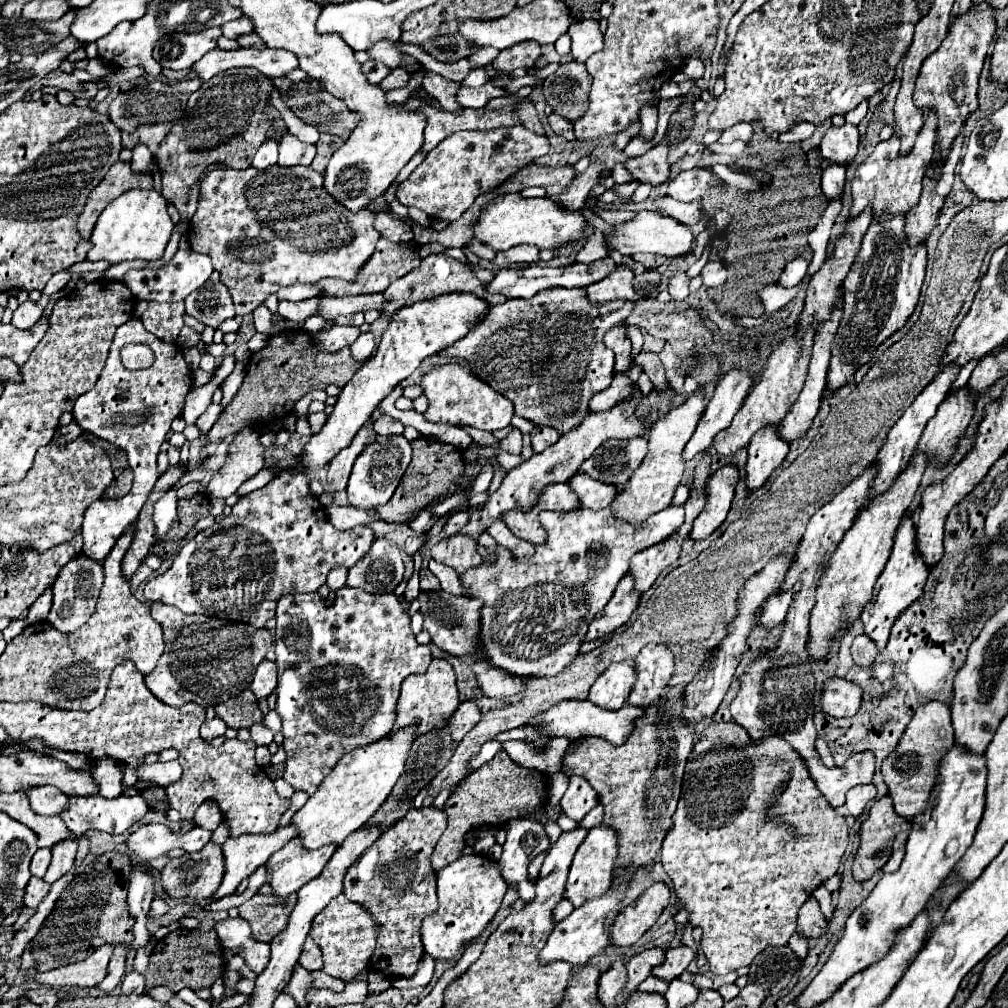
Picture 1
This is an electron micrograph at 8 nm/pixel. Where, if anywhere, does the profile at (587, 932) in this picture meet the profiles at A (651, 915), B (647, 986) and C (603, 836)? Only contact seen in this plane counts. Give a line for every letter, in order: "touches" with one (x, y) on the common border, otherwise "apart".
A: touches (610, 927)
B: apart
C: touches (599, 896)

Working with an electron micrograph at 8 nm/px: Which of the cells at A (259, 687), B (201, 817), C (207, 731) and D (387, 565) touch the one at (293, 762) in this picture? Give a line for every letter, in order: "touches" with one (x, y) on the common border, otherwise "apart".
A: touches (277, 675)
B: apart
C: apart
D: touches (368, 592)

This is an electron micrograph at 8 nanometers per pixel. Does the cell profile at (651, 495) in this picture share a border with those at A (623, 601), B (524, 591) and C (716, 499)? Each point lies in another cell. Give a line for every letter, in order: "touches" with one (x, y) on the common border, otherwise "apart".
A: apart
B: touches (633, 524)
C: apart

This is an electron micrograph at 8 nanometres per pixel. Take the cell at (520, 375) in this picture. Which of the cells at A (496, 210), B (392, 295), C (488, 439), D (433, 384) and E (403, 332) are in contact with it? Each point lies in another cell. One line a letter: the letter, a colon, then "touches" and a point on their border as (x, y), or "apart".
A: apart
B: touches (500, 303)
C: apart
D: touches (494, 389)
E: touches (467, 332)

